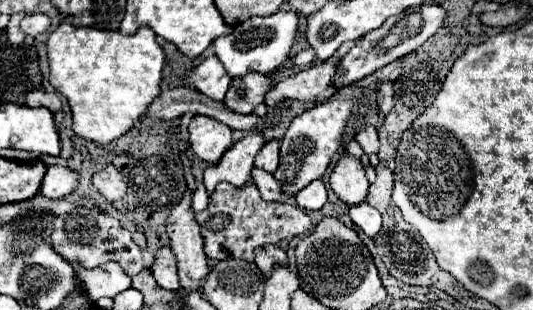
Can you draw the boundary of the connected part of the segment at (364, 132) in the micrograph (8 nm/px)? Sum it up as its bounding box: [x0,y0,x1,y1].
[356,126,378,154]

